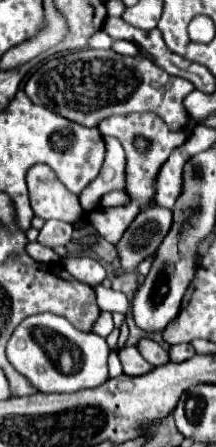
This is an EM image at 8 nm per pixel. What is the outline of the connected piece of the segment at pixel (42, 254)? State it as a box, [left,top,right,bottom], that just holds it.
[25,242,61,262]

